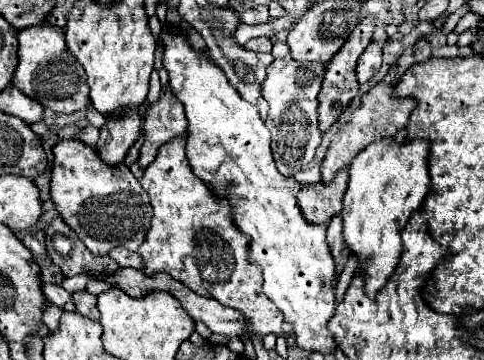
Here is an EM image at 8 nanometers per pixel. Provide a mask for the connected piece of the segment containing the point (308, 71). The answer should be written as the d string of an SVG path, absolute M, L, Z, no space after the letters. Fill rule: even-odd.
M291 55L275 59L267 67L267 79L263 81L263 97L269 103L269 115L265 119L271 133L271 149L279 173L293 177L297 171L311 165L315 149L319 147L323 133L319 131L319 91L323 83L325 65L311 61L295 61Z

